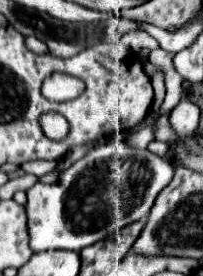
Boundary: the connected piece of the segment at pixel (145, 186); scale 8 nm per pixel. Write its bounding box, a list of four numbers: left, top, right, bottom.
[26,140,172,254]

